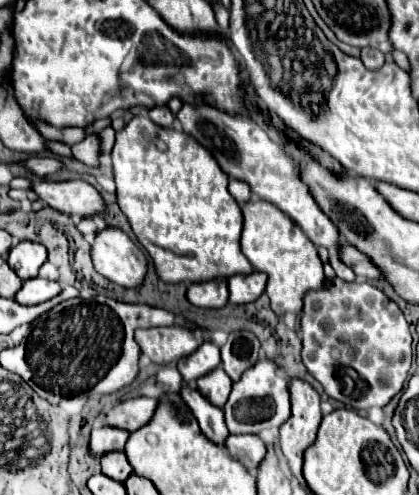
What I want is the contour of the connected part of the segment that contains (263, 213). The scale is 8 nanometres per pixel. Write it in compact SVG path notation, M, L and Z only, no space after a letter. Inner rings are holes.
M251 200L243 204L243 234L241 234L241 250L255 270L267 272L267 296L271 300L271 310L279 316L291 312L301 314L303 296L307 290L317 290L325 284L323 262L319 260L317 248L307 240L305 232L291 222L287 214L265 200Z

